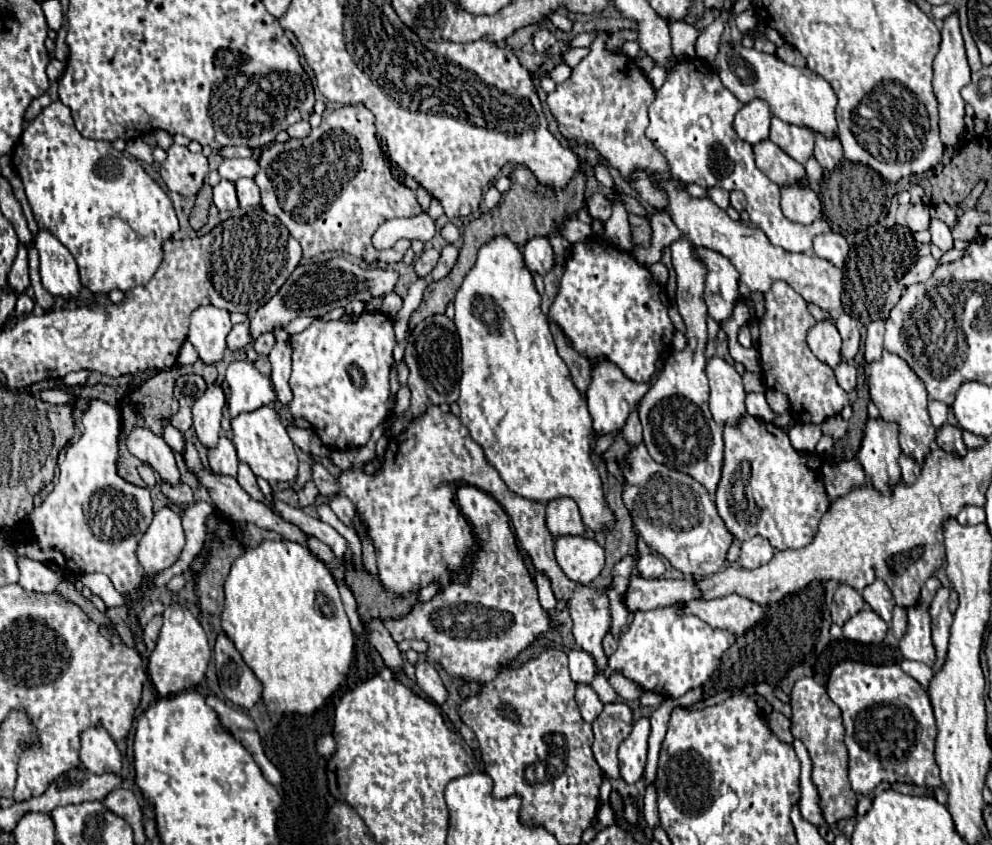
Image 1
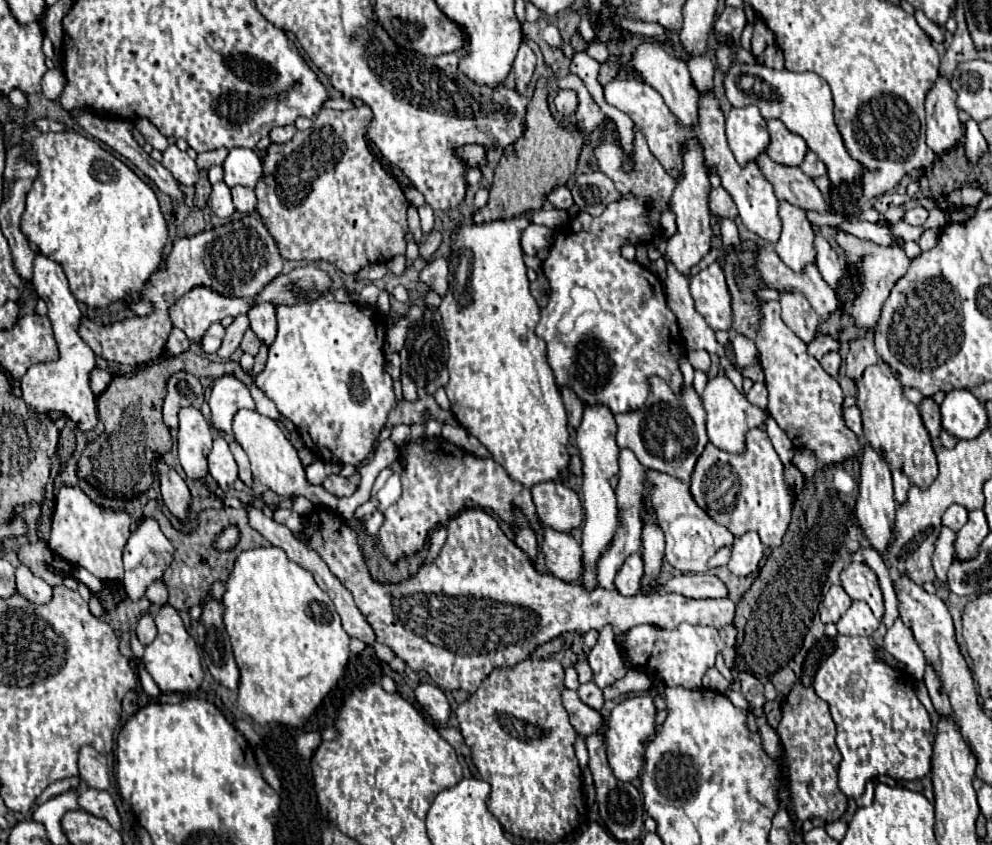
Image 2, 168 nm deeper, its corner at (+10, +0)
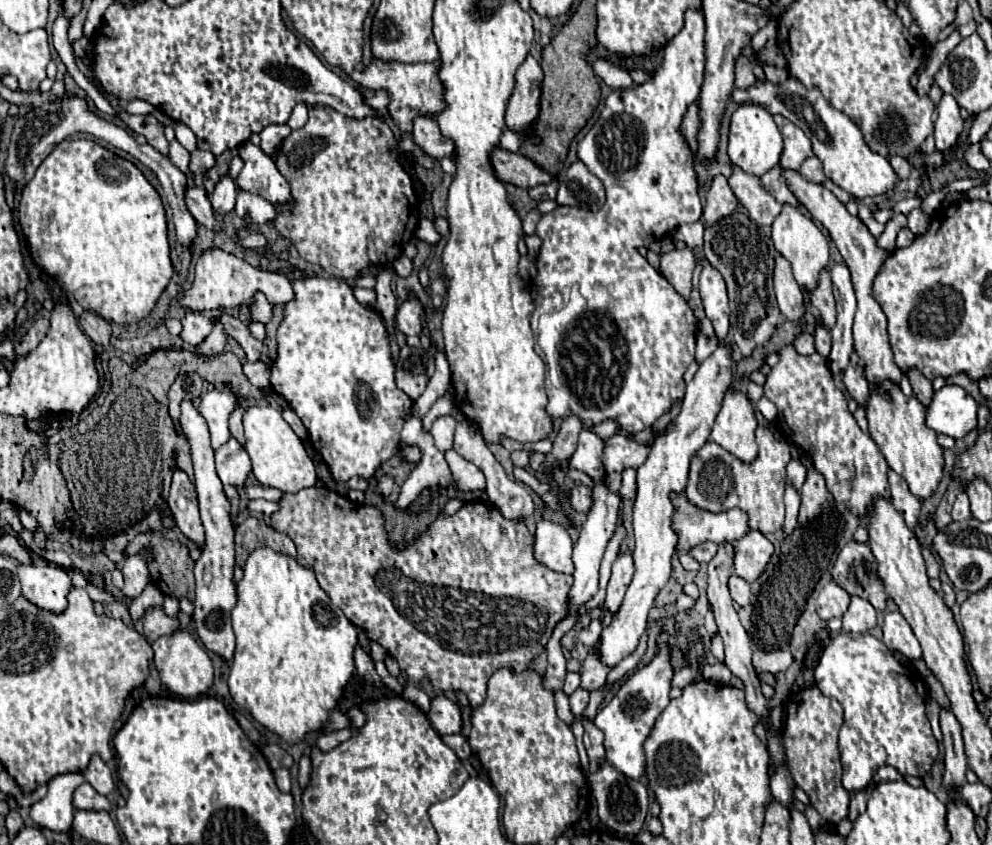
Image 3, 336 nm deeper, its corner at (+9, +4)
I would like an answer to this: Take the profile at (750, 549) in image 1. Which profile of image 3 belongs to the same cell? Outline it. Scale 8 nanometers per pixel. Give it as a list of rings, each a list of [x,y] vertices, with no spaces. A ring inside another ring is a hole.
[[[752,529],[748,531],[746,537],[738,539],[734,547],[736,547],[734,555],[736,575],[748,583],[754,583],[754,579],[758,579],[758,575],[762,575],[762,571],[766,569],[774,553],[774,545],[758,529]]]

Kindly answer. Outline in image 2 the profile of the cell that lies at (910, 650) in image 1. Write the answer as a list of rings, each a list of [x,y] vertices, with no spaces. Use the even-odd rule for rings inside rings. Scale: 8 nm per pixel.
[[[897,619],[891,629],[887,629],[885,651],[891,653],[899,663],[903,663],[907,673],[915,681],[923,679],[923,671],[927,663],[925,655],[921,647],[917,647],[917,641],[913,639],[913,631],[909,631],[909,627],[901,619]]]

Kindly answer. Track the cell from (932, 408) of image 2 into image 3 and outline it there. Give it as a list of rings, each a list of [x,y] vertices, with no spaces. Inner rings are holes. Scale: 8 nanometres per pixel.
[[[914,369],[906,371],[906,377],[910,379],[910,385],[912,385],[912,389],[914,389],[916,399],[918,399],[922,405],[928,405],[930,399],[932,399],[932,393],[934,393],[932,383],[930,383],[920,371],[914,371]]]

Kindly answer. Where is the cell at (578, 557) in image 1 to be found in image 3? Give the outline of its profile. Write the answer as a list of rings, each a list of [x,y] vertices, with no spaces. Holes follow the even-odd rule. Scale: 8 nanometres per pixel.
[[[540,521],[534,535],[534,557],[544,567],[558,573],[574,573],[572,539],[568,531],[552,521]]]

